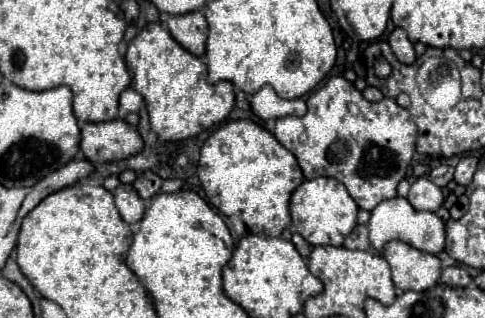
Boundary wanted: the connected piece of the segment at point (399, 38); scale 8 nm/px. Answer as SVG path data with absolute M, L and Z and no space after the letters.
M394 29L390 35L388 35L388 43L396 55L396 59L400 63L414 63L416 61L416 53L414 53L414 47L408 39L408 35L404 33L404 29Z

